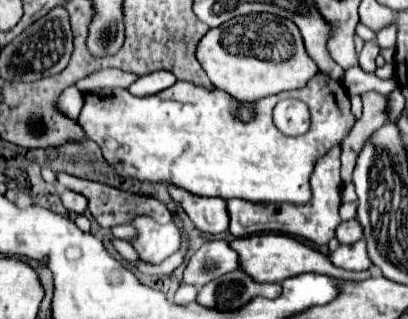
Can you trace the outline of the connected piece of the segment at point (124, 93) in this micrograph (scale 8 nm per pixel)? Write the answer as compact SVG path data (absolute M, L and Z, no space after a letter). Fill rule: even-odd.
M317 72L307 86L291 92L279 92L255 102L239 102L223 90L209 90L193 82L177 80L171 88L153 96L131 96L129 90L117 90L117 96L105 96L97 92L83 92L85 106L79 114L79 124L83 126L89 140L97 142L103 150L105 160L123 178L137 178L149 182L171 182L197 196L221 196L221 198L241 198L255 204L307 204L311 200L309 178L319 156L327 154L333 146L339 146L343 138L355 126L355 116L351 114L351 102L343 82L331 80L327 74ZM283 98L299 98L309 106L311 126L303 136L285 136L271 118L275 104ZM249 106L251 120L243 122L237 118L239 108Z

